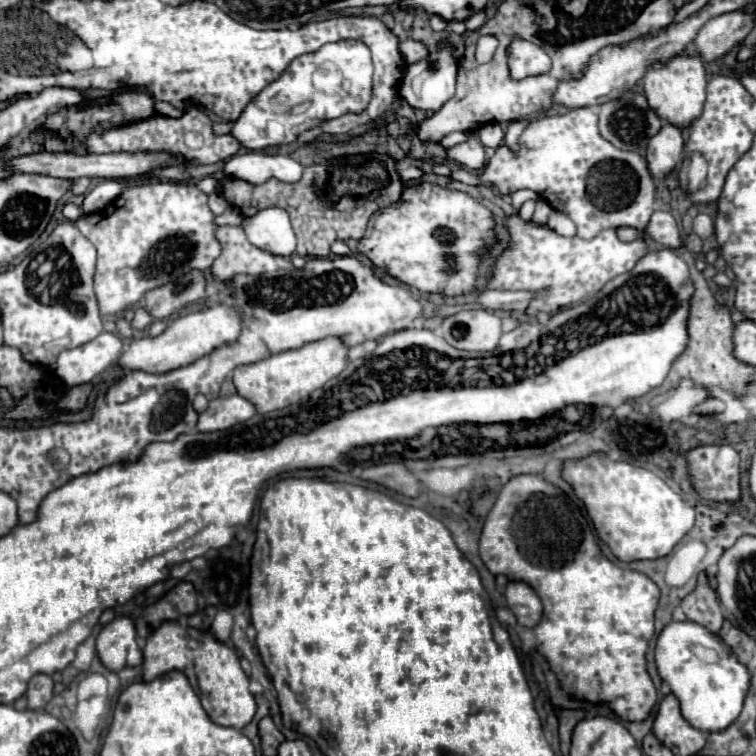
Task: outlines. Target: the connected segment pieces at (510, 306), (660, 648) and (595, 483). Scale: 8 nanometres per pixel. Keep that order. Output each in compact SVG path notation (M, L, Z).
M484 290L480 292L478 300L480 306L486 310L504 310L504 312L522 312L528 302L528 292L506 292L506 290Z
M670 622L656 642L656 666L660 678L680 700L682 716L690 726L702 732L722 732L740 716L752 680L750 670L708 628L696 622Z
M590 454L578 462L568 460L562 474L568 482L572 480L574 492L586 504L600 540L608 544L620 562L664 558L694 526L694 508L646 468L612 462L604 454Z

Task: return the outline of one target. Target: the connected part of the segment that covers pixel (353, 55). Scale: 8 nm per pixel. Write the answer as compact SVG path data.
M342 40L334 44L324 44L320 50L312 54L298 56L282 76L266 86L242 112L242 116L232 126L232 136L248 150L264 150L270 146L292 144L300 132L348 112L360 112L370 102L372 94L372 60L366 44L358 40Z

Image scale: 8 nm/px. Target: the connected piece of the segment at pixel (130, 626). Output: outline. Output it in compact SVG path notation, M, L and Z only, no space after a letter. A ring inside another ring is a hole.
M128 616L114 618L102 628L96 638L96 650L102 664L114 672L124 666L140 666L144 660L136 642L136 626Z

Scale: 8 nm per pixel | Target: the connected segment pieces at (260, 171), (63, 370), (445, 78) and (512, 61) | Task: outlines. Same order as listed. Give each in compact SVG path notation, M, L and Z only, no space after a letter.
M246 152L226 160L224 174L246 180L250 184L264 184L270 178L278 178L282 182L298 182L302 178L302 166L286 154Z
M102 332L98 338L60 352L50 370L62 380L64 386L82 386L88 384L94 376L104 372L122 352L122 342L116 334Z
M442 46L430 54L422 64L412 64L400 84L400 96L414 110L438 112L446 100L454 96L458 74L458 60L452 54L452 46Z
M514 40L508 48L508 68L514 80L522 80L526 76L548 72L550 58L536 44L526 40Z

